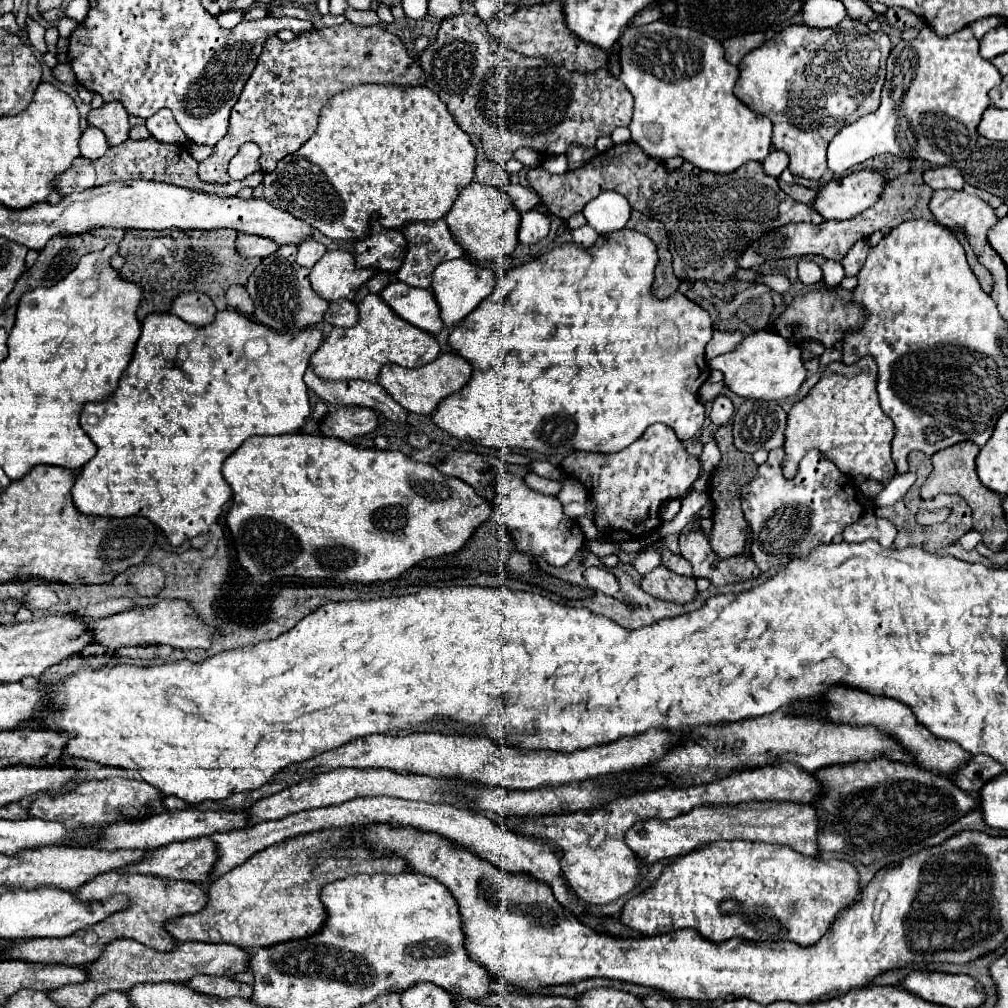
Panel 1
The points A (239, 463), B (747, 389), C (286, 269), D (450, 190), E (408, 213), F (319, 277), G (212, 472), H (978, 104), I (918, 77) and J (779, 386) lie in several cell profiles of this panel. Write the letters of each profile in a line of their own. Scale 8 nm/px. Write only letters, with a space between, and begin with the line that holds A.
A
B J
C
D E
F
G
H I

